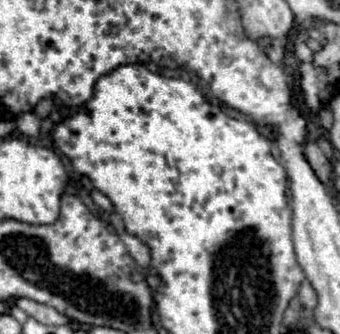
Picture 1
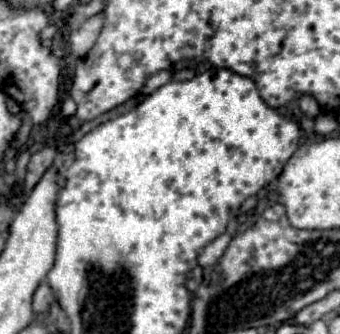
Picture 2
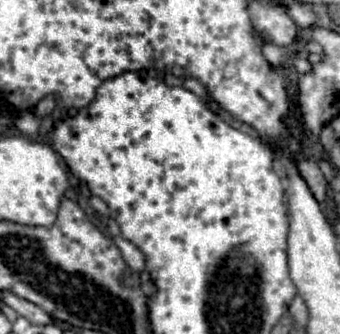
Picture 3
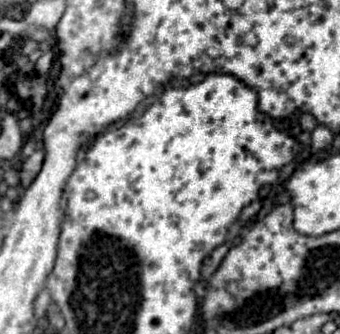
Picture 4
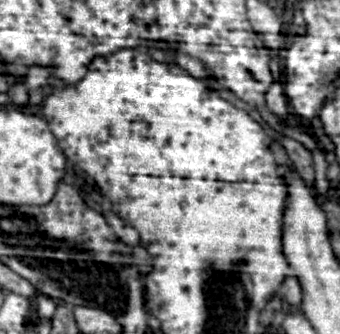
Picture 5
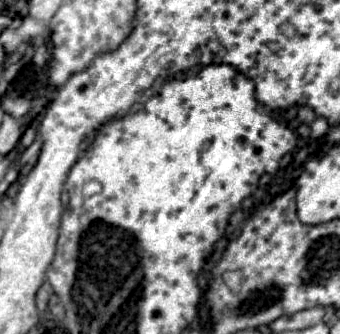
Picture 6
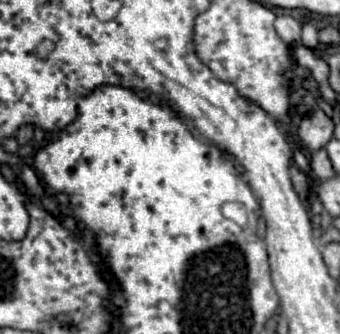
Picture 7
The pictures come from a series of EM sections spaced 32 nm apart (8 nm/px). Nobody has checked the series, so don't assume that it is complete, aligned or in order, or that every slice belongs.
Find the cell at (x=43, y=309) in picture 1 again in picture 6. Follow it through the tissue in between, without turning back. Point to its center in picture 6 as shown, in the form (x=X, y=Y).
(x=302, y=320)

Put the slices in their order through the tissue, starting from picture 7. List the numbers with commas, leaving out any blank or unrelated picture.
7, 6, 4, 1, 3, 2, 5

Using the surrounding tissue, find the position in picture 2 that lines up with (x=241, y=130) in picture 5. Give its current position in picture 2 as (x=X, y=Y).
(x=102, y=142)

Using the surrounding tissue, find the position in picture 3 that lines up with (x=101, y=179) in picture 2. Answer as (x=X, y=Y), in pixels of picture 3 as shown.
(x=247, y=189)

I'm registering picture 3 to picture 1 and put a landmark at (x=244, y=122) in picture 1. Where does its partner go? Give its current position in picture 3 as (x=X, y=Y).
(x=245, y=134)

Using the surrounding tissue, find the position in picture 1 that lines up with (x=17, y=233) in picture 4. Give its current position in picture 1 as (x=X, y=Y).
(x=333, y=225)

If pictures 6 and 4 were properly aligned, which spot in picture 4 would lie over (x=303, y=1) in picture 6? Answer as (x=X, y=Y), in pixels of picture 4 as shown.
(x=305, y=11)

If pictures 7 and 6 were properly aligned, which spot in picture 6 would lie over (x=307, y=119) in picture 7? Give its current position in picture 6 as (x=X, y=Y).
(x=23, y=91)

